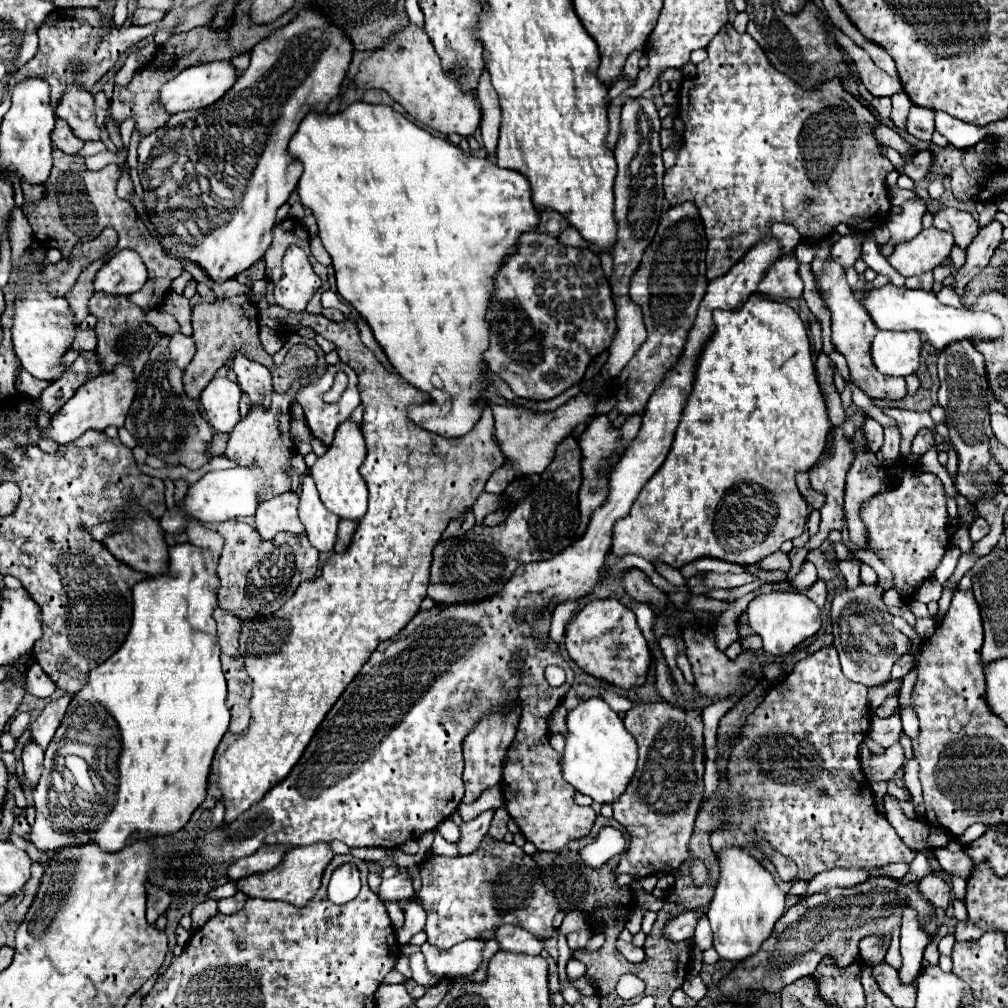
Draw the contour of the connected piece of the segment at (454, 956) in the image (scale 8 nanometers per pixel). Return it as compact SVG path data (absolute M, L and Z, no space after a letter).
M465 940L455 944L451 950L443 952L429 942L421 946L427 970L437 978L473 974L481 964L481 950L483 950L483 940Z

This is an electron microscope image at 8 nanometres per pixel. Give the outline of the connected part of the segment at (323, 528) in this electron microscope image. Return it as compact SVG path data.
M309 474L301 482L301 496L299 498L301 498L299 518L305 526L309 542L319 552L331 552L335 546L335 540L337 540L339 518L323 506L323 502L319 500L315 482Z

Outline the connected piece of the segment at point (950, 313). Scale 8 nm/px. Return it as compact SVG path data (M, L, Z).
M887 284L883 288L871 288L861 300L861 304L865 304L877 328L917 330L937 352L943 352L949 344L959 342L959 340L973 340L977 336L981 340L997 340L1003 334L1001 320L995 314L945 306L935 298L933 292L925 292L925 290L909 290L909 288L897 288L893 284Z

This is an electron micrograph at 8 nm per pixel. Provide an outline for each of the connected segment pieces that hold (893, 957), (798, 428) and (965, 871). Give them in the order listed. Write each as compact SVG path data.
M898 926L893 930L891 944L887 950L884 961L891 967L899 970L901 967L901 954L900 954L900 927Z
M759 292L751 294L749 300L737 310L715 310L713 322L715 322L715 332L711 334L711 338L707 340L707 344L701 350L701 356L697 358L693 388L691 388L685 408L681 412L681 422L677 426L671 450L669 450L663 466L643 486L629 516L617 520L613 526L611 552L615 556L637 554L637 556L643 556L645 560L651 560L651 562L661 560L673 568L681 568L683 564L689 564L689 562L703 558L703 556L721 558L727 562L737 562L737 564L749 566L749 564L757 564L761 558L769 556L771 552L777 552L785 540L793 540L795 536L801 536L801 532L805 528L809 508L797 490L795 474L799 470L809 470L815 464L815 460L819 460L819 456L823 454L825 442L827 442L827 432L829 432L827 410L825 410L823 394L821 394L817 378L815 378L815 368L813 368L813 360L811 360L811 346L809 346L809 336L807 336L805 324L801 322L801 318L797 316L797 312L791 306L777 302L777 300L769 300L765 294L759 294Z
M949 842L943 848L935 850L935 858L939 860L941 868L947 872L947 876L961 876L963 880L969 880L971 876L971 866L973 860L969 858L969 854L965 852L965 846L961 846L959 842Z

